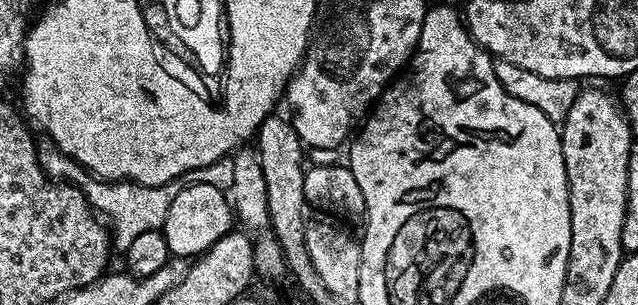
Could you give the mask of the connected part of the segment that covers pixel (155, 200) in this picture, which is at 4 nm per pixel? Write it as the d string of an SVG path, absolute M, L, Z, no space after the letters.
M51 141L41 142L38 154L40 168L44 170L49 180L70 183L77 187L87 199L88 206L96 212L97 216L106 220L111 231L111 242L114 244L115 250L117 247L117 252L120 253L128 251L130 241L134 241L134 237L139 237L141 233L161 230L166 221L166 213L169 212L170 205L173 204L174 197L178 195L181 188L181 184L176 181L163 183L157 187L144 187L140 183L98 179L82 164L76 163L68 155L62 154Z

